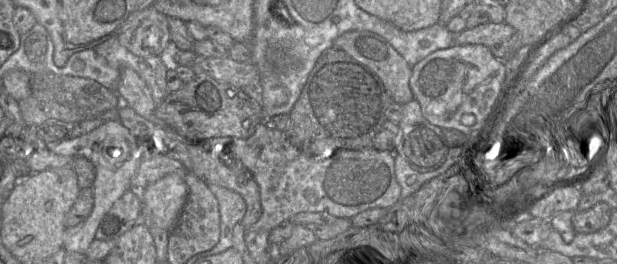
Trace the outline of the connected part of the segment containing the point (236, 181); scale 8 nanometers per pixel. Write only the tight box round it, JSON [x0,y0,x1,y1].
[166,137,262,229]

